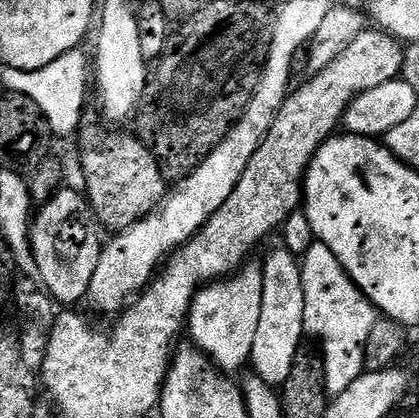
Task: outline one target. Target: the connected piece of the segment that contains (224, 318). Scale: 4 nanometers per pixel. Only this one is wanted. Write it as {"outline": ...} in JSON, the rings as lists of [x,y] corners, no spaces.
{"outline":[[[249,261],[232,275],[206,283],[189,304],[187,335],[218,372],[233,373],[250,362],[255,329],[259,327],[259,313],[263,307],[263,273],[261,263]]]}

